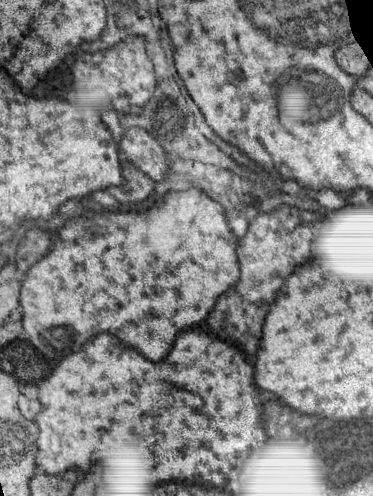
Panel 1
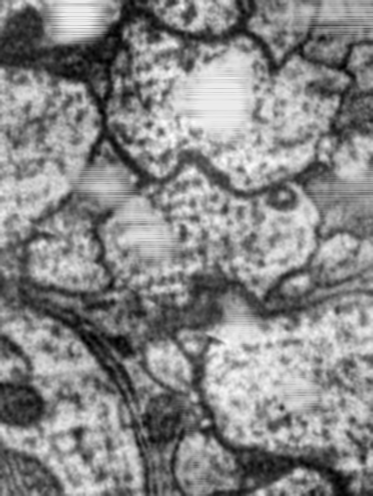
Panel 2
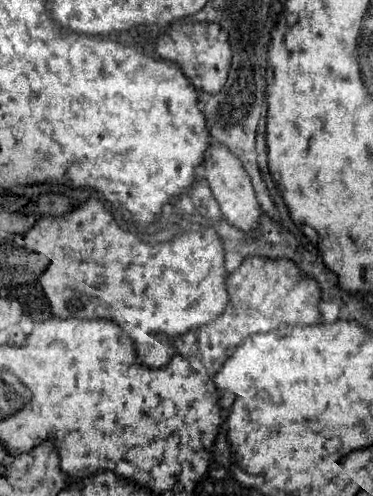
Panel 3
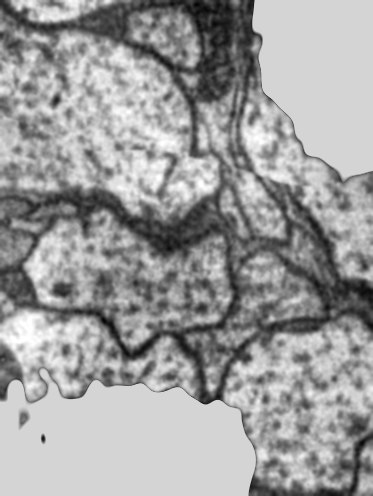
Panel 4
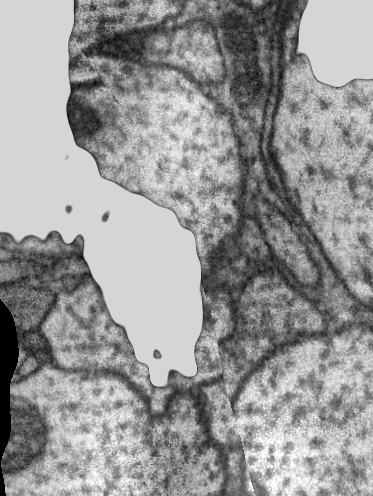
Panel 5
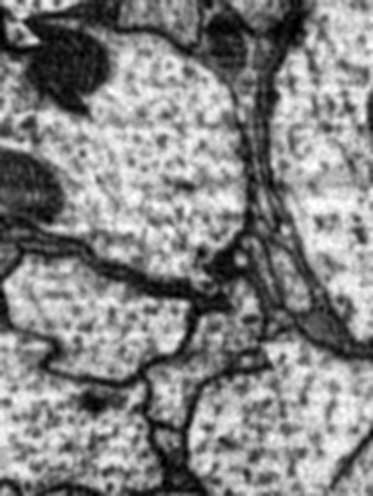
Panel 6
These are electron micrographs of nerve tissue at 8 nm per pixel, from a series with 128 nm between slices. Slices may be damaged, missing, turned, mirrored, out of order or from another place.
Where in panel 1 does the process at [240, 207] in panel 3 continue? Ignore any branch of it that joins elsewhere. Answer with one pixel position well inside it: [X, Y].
[144, 151]

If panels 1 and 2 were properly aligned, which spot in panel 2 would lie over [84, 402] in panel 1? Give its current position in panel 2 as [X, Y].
[267, 136]

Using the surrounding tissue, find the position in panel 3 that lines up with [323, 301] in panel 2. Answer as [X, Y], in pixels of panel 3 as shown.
[31, 174]

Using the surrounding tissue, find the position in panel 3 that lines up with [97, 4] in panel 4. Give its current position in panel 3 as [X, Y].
[129, 16]

